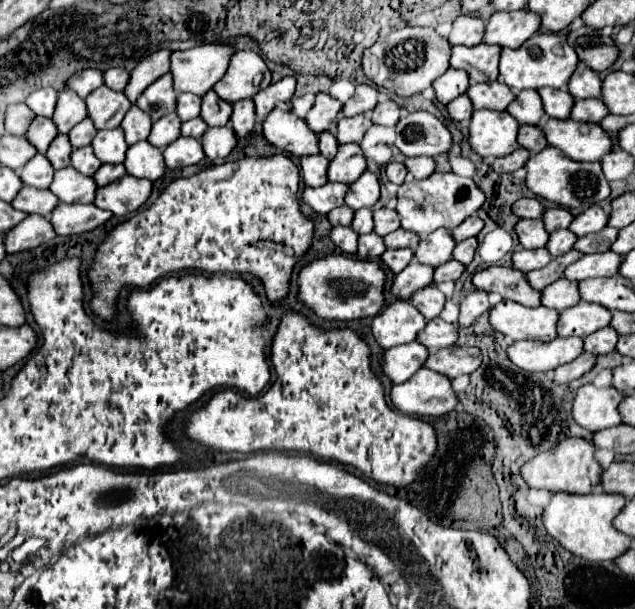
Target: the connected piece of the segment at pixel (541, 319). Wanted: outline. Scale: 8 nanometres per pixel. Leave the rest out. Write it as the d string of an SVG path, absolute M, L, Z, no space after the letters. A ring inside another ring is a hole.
M502 300L490 310L492 328L512 340L534 338L548 342L556 338L558 318L560 314L554 308L526 308L512 300Z

